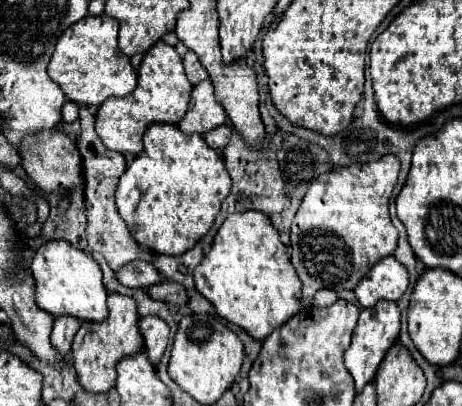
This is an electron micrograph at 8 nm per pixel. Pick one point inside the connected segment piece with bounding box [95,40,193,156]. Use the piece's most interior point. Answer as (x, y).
(162, 94)

